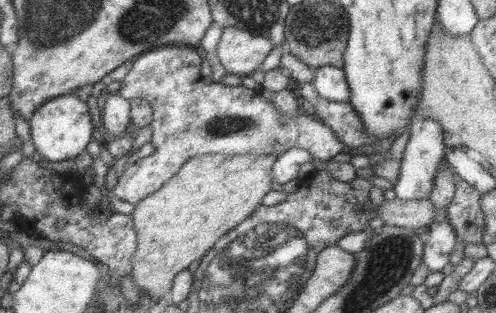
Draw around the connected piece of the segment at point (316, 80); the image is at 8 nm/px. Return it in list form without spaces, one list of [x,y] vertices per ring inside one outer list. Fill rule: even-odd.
[[[333,65],[316,68],[311,85],[320,97],[328,101],[346,102],[349,98],[348,85],[342,68]]]

